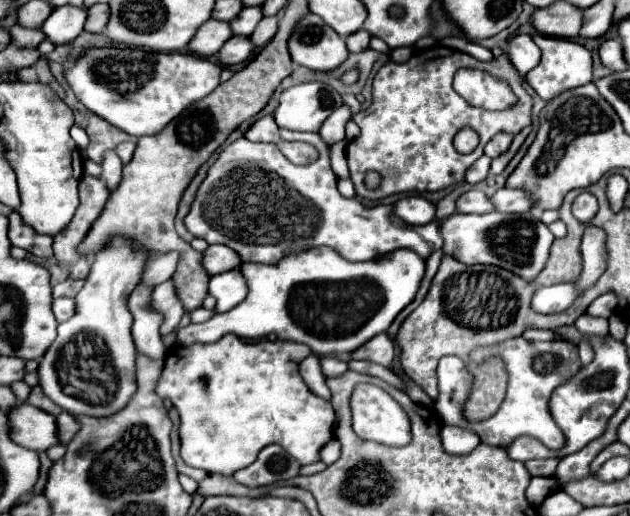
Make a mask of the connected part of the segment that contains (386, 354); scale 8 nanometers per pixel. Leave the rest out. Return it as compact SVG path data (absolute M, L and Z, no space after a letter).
M377 334L375 338L371 338L363 346L359 346L355 352L351 352L351 358L353 360L371 360L371 362L377 362L377 364L385 366L387 370L391 370L393 374L397 374L397 370L393 366L395 346L393 346L393 340L387 334Z

